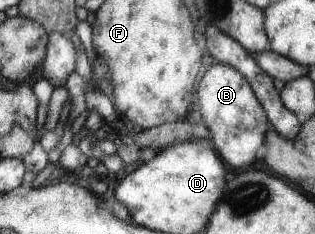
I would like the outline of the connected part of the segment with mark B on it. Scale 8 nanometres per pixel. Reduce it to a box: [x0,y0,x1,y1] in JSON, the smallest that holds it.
[198,64,268,170]

